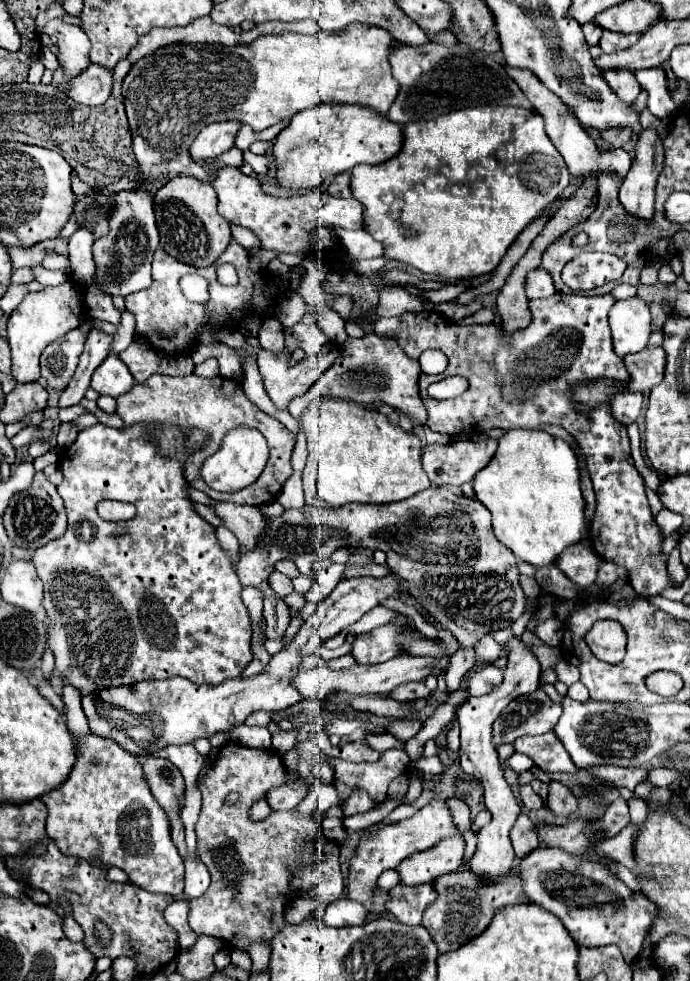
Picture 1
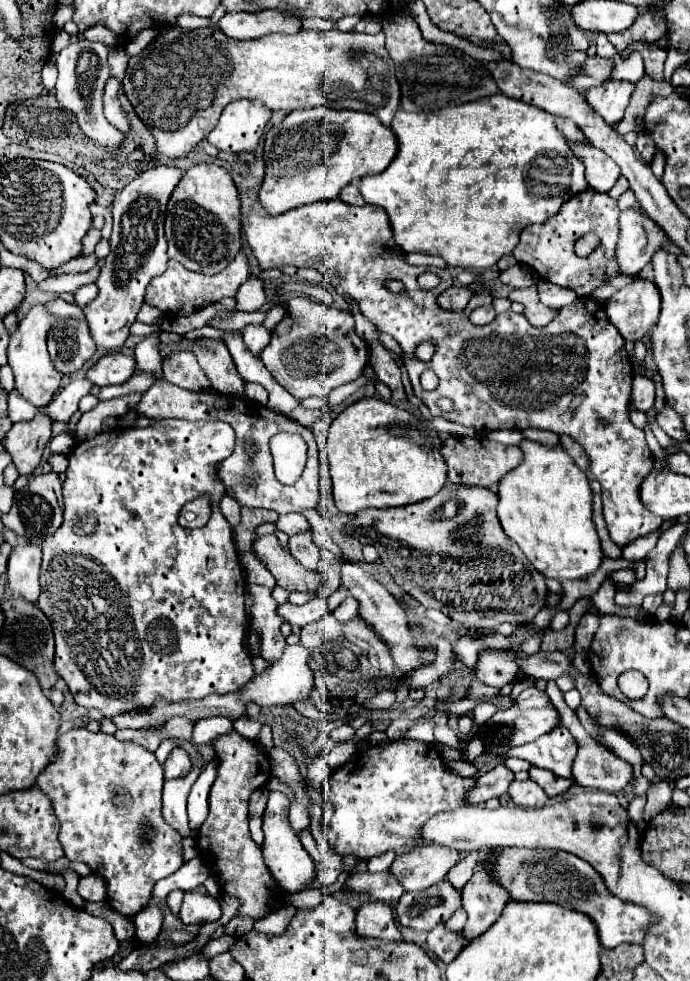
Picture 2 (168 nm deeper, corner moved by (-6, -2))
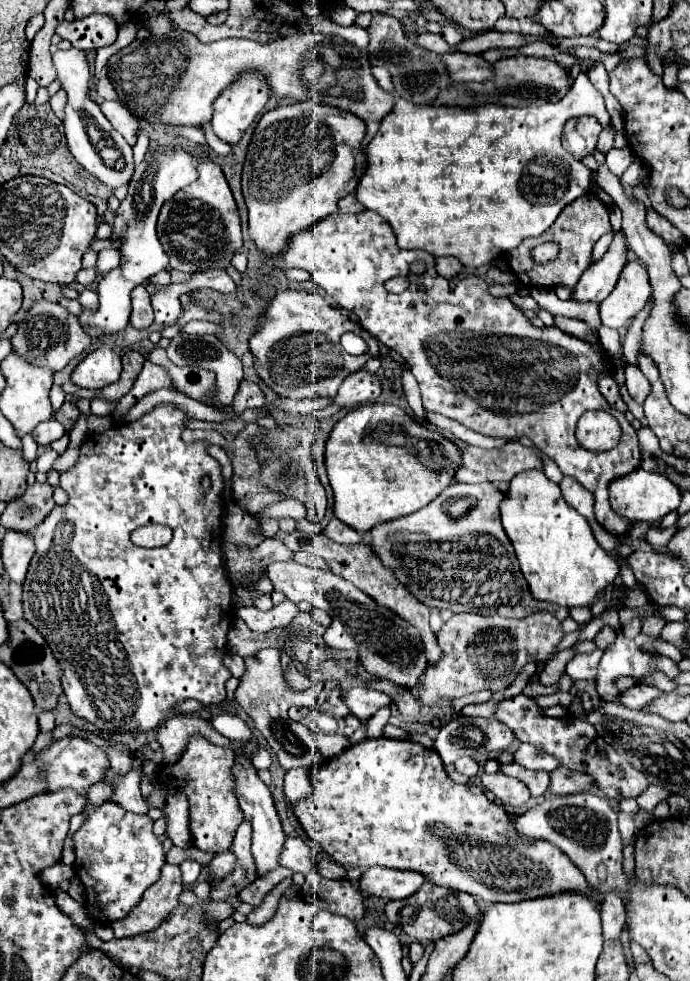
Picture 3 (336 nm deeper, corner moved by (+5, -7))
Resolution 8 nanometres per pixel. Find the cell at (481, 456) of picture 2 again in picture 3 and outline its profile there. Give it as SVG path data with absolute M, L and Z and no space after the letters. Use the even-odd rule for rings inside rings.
M507 442L503 448L495 450L483 450L477 446L467 446L463 450L463 466L457 470L455 480L457 482L491 482L491 484L507 484L511 478L523 470L543 470L543 452L537 450L535 446L523 446L519 442Z

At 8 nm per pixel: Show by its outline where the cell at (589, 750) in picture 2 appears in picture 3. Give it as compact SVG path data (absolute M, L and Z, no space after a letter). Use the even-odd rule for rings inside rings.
M563 766L555 768L551 772L551 788L549 792L555 796L569 796L569 794L579 794L587 790L587 786L593 784L593 778L583 774L583 772L571 772Z

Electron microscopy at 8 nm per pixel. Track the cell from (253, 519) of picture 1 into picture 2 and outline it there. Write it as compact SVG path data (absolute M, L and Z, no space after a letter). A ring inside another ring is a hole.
M262 535L254 541L256 557L270 569L278 585L288 591L312 591L318 593L318 587L324 583L320 573L310 573L304 569L290 553L286 553L276 535Z

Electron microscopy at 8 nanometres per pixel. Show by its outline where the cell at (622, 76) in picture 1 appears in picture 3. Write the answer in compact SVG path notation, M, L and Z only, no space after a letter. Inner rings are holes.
M593 116L571 118L563 130L563 148L577 160L581 160L593 154L599 134L601 134L601 124Z

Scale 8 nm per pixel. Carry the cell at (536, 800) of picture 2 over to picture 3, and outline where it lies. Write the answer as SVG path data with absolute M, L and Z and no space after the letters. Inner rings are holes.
M501 772L481 774L481 784L483 788L491 790L501 804L507 804L507 806L523 806L531 798L531 794L527 792L527 786L521 780L509 778Z

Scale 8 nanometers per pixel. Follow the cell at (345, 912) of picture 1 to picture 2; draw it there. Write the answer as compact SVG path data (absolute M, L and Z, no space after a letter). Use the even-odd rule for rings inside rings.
M374 901L356 909L356 933L362 937L380 937L388 941L402 941L390 905Z

